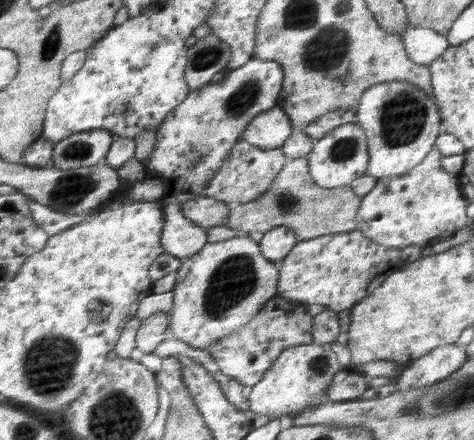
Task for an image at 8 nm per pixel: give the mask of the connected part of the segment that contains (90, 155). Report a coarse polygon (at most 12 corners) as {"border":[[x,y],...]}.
{"border":[[107,129],[75,133],[57,144],[51,165],[93,167],[116,140]]}

